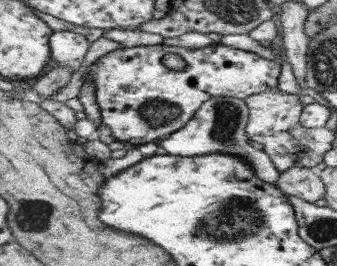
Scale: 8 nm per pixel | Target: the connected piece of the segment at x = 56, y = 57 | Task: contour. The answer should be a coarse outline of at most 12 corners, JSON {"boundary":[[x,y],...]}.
{"boundary":[[53,31],[54,68],[80,69],[91,44],[74,31]]}

